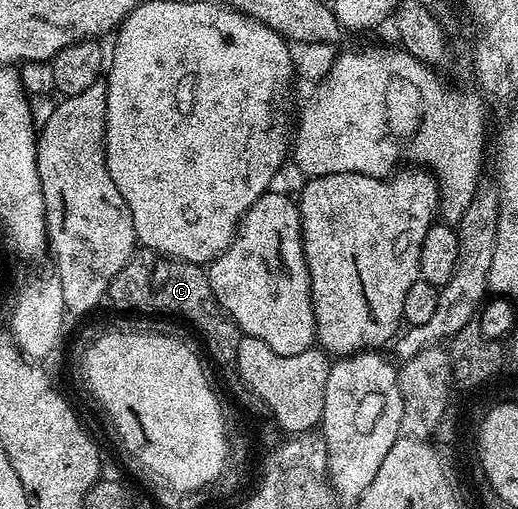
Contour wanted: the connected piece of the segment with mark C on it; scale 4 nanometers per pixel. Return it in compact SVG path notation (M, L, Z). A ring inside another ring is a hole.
M151 250L137 251L128 259L128 265L113 278L107 299L124 312L133 308L136 312L161 312L164 316L181 316L189 320L204 335L204 344L213 362L229 370L235 369L242 333L214 298L207 271L201 265Z

